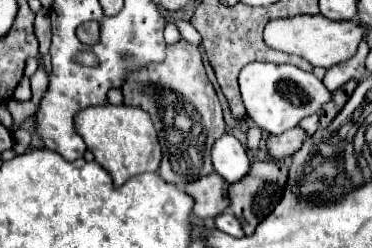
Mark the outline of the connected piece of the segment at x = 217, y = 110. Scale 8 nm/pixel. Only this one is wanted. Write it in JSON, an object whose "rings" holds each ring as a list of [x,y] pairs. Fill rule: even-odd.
{"rings":[[[185,39],[167,45],[165,61],[129,73],[121,91],[125,105],[137,105],[151,115],[163,151],[159,175],[167,183],[185,187],[187,179],[199,179],[213,173],[211,145],[225,133],[225,121],[217,93],[203,69],[197,45]],[[149,85],[153,85],[153,91],[149,91]]]}

